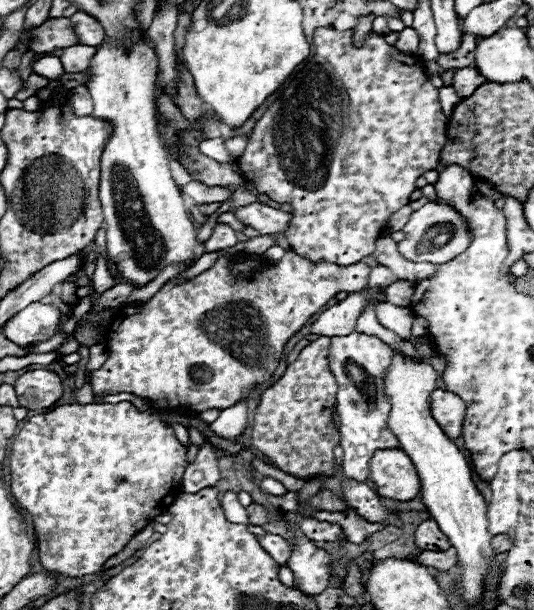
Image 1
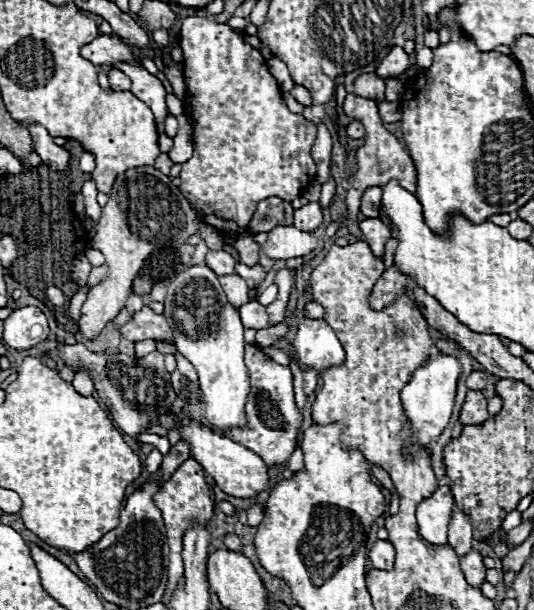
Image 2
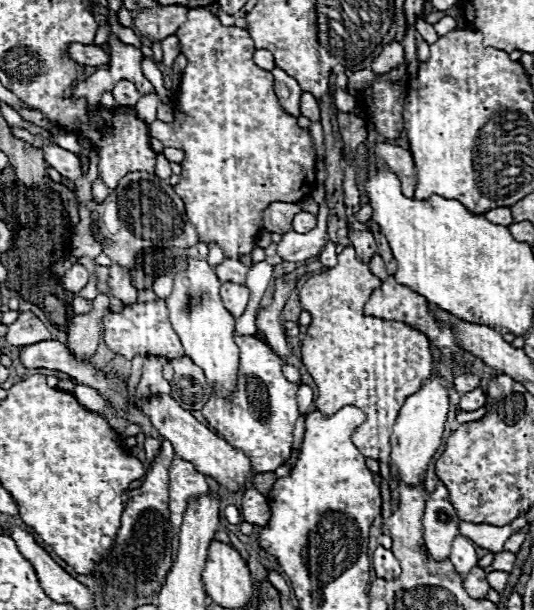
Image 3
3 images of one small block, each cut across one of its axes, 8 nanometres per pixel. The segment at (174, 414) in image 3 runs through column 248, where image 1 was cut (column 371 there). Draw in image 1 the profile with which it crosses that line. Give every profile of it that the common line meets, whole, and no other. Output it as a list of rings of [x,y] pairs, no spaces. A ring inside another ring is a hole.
[[[378,450],[370,460],[370,480],[384,498],[408,502],[420,494],[420,476],[404,450]]]

